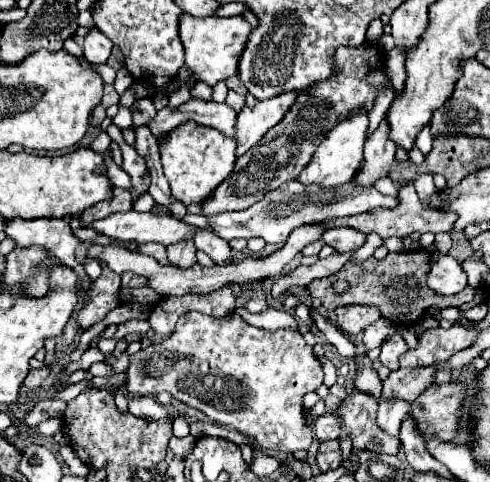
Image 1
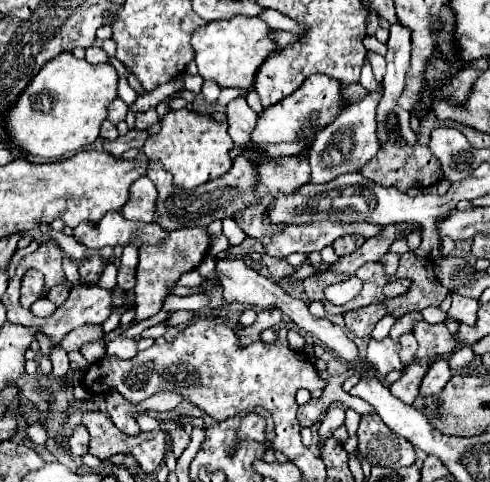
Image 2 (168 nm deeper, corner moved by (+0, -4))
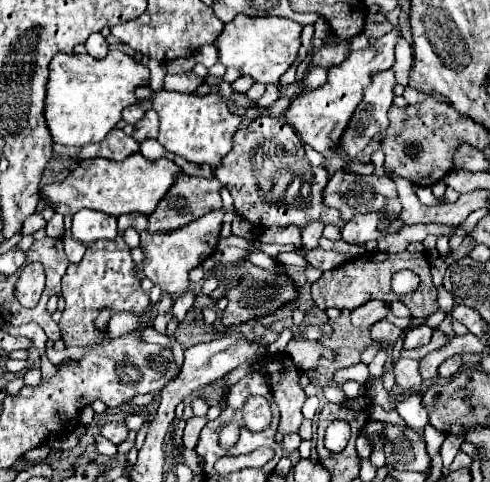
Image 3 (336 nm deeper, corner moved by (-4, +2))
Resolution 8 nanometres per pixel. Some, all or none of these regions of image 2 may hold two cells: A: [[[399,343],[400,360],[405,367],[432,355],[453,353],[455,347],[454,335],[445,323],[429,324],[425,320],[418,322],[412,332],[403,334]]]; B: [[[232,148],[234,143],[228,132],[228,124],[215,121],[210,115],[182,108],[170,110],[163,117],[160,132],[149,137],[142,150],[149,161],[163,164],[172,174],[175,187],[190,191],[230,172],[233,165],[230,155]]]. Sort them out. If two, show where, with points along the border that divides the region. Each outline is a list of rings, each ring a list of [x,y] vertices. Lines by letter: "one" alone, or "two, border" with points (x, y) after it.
A: two, border (412, 332), (417, 342), (414, 355), (418, 359)
B: one

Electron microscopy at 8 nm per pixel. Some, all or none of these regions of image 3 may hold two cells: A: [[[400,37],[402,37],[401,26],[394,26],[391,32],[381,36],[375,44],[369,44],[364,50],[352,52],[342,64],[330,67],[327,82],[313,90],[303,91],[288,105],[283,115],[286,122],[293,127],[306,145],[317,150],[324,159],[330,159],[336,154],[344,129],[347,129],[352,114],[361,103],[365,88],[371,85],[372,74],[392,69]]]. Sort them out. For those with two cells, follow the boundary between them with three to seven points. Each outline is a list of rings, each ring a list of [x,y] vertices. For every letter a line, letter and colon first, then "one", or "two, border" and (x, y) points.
A: one

